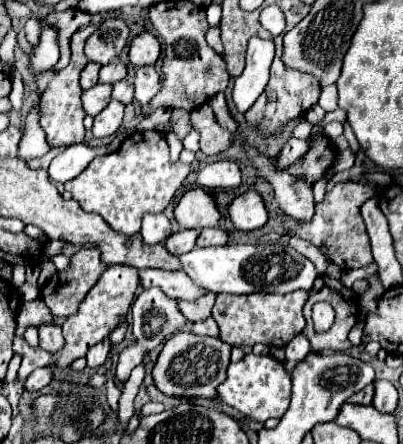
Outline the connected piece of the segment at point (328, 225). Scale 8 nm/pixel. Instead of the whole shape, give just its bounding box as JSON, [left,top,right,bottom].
[281,181,375,271]

